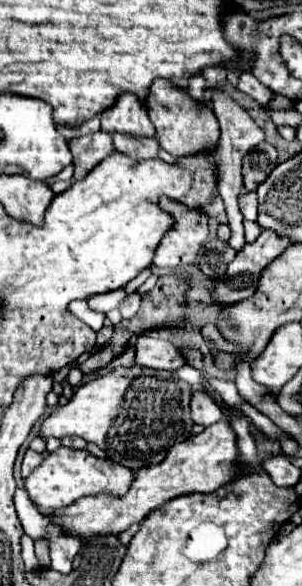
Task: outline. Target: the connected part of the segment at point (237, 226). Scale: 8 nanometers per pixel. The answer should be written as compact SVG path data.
M213 90L213 100L211 100L211 106L213 106L213 112L219 120L219 126L221 126L221 138L219 138L219 150L215 152L213 160L215 160L215 174L217 174L217 192L219 196L223 198L225 202L225 208L227 208L227 218L229 218L229 228L231 228L231 238L229 238L229 246L239 252L243 250L245 246L245 236L243 236L243 214L239 210L239 204L237 204L237 196L243 188L241 184L241 160L243 156L255 148L257 144L265 140L265 134L263 130L253 122L253 118L239 106L231 100L229 94L225 94L223 90Z

